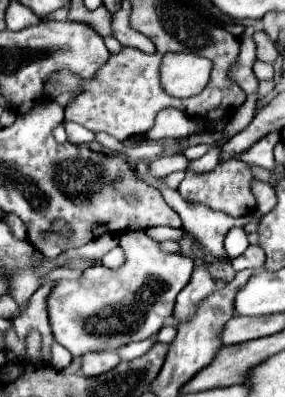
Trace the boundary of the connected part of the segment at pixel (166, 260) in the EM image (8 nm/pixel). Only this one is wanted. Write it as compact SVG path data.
M132 231L120 235L120 247L126 253L126 263L112 271L104 265L90 267L78 281L58 281L54 291L48 297L48 315L54 331L54 339L64 345L74 357L80 357L88 351L114 351L132 341L142 341L156 335L172 317L174 301L180 289L188 285L192 275L192 259L180 253L162 253L158 243L150 239L144 231Z

